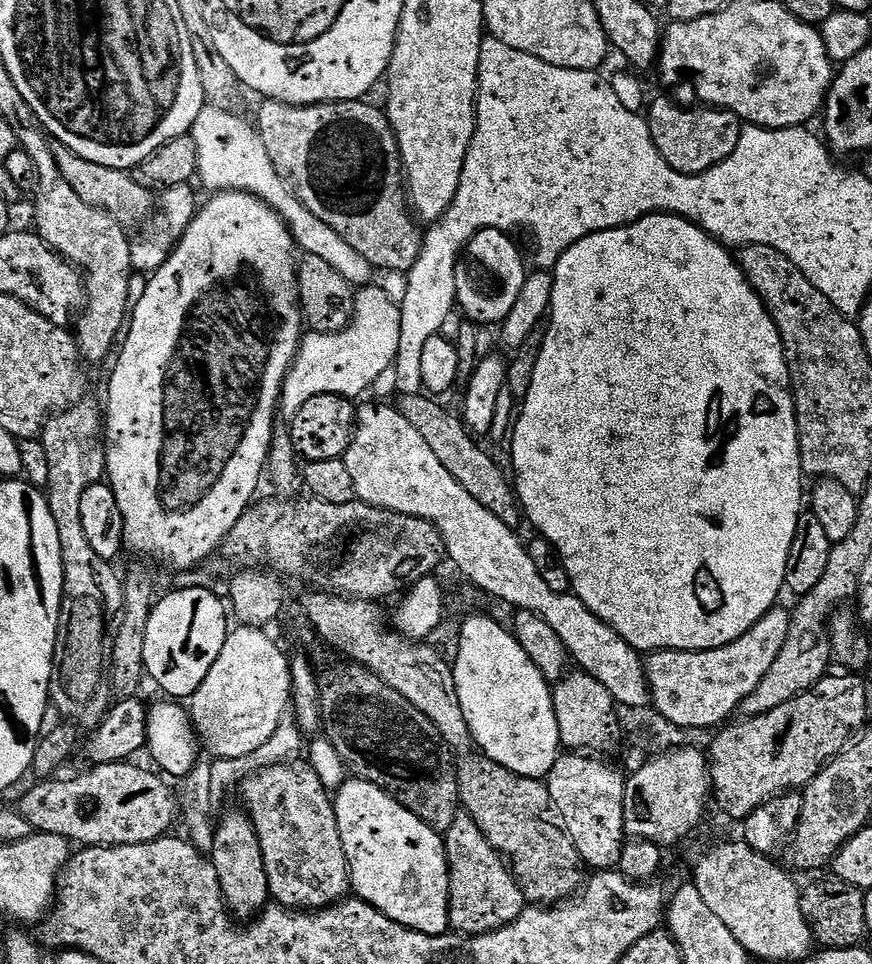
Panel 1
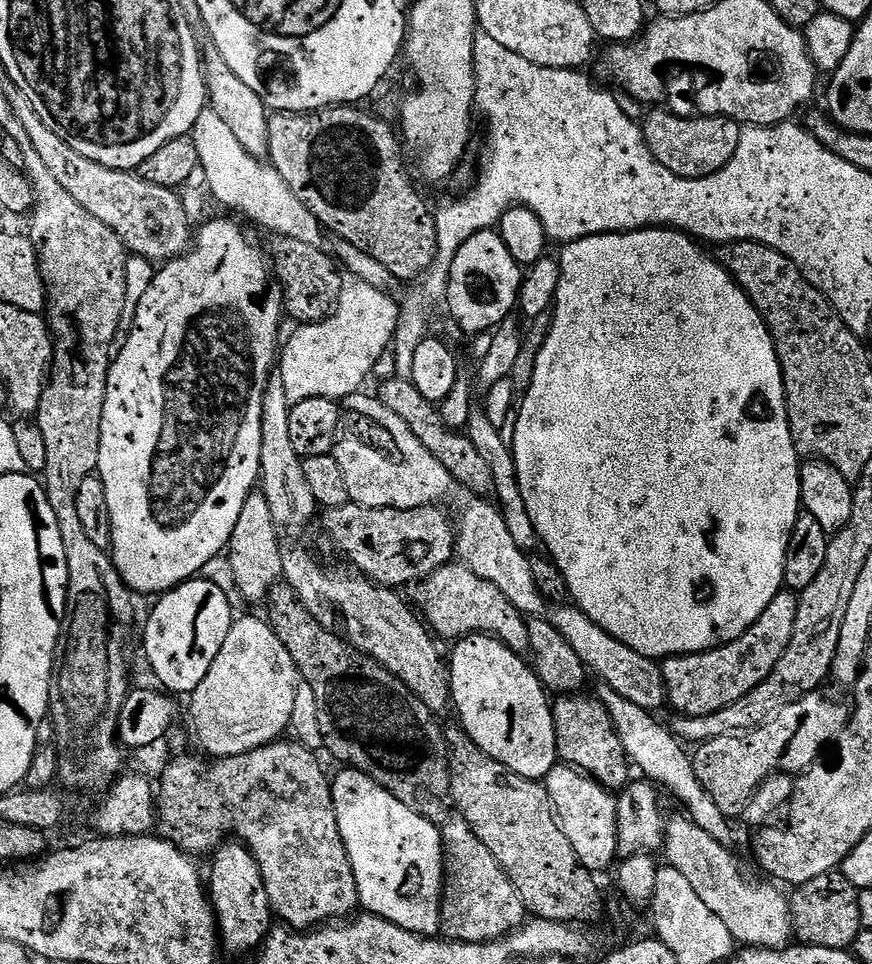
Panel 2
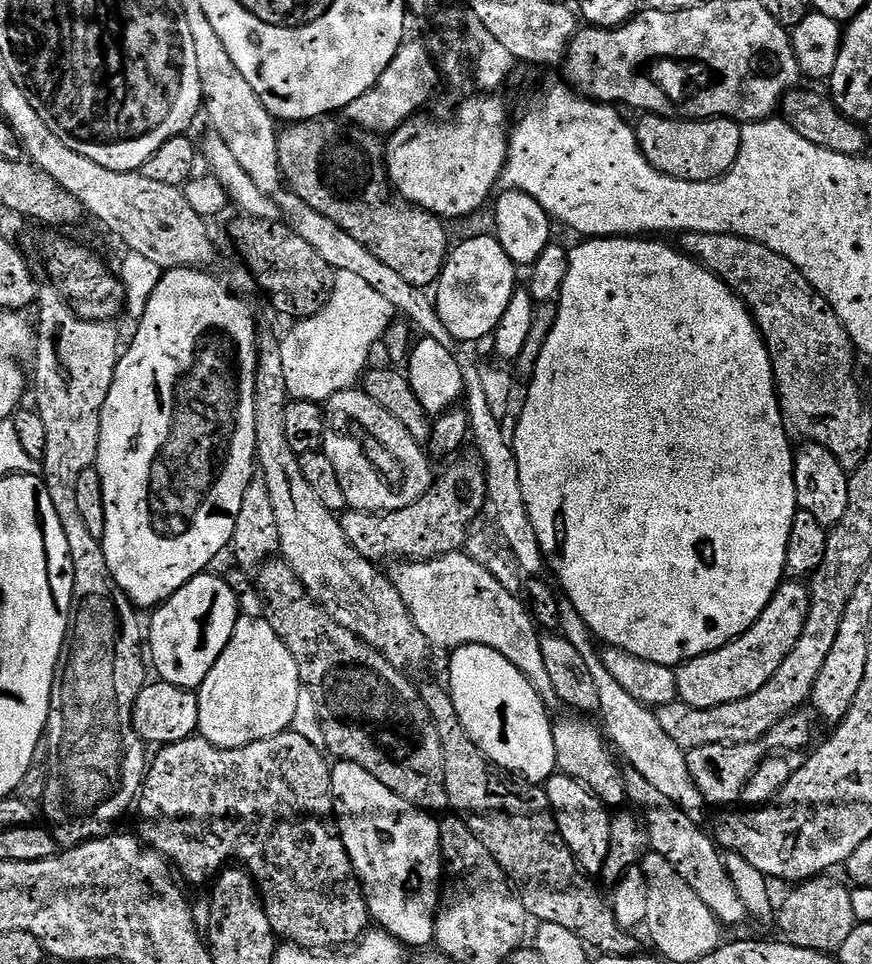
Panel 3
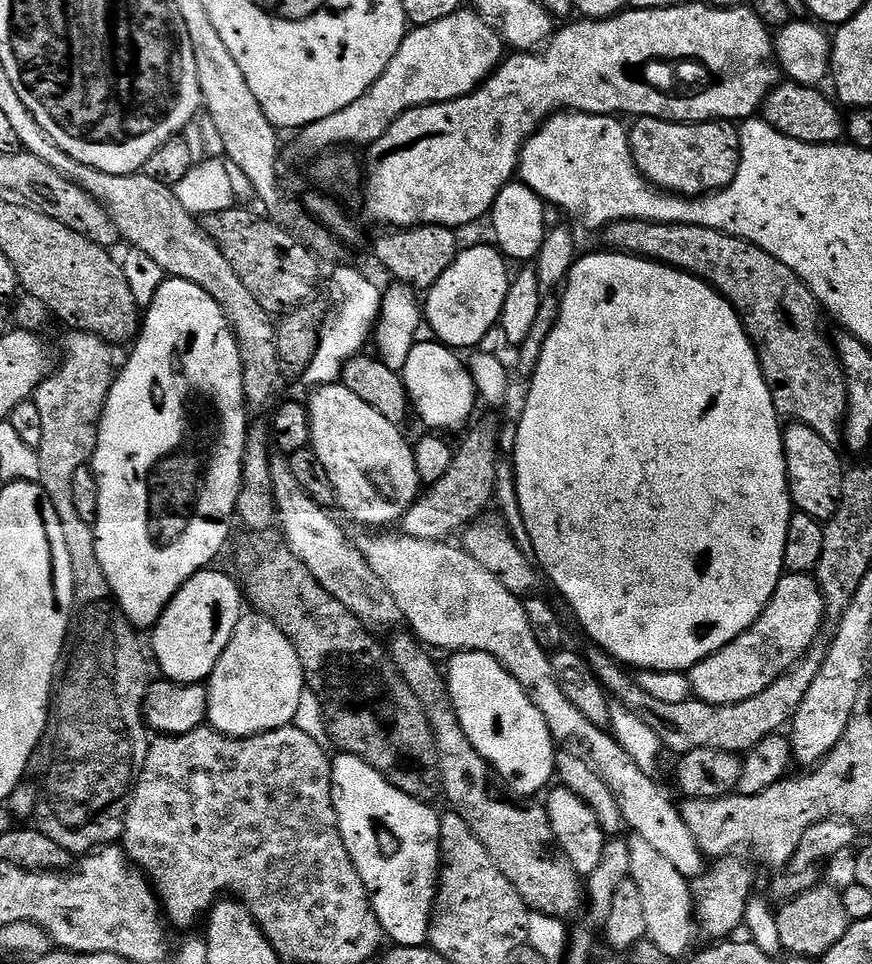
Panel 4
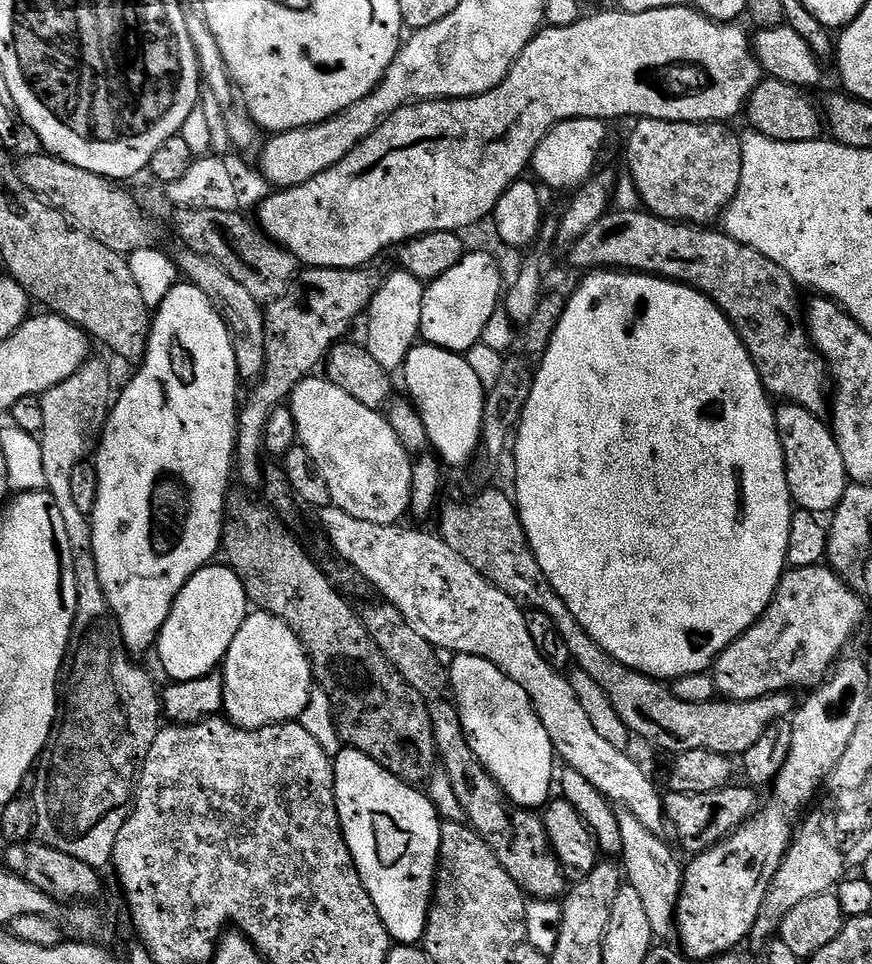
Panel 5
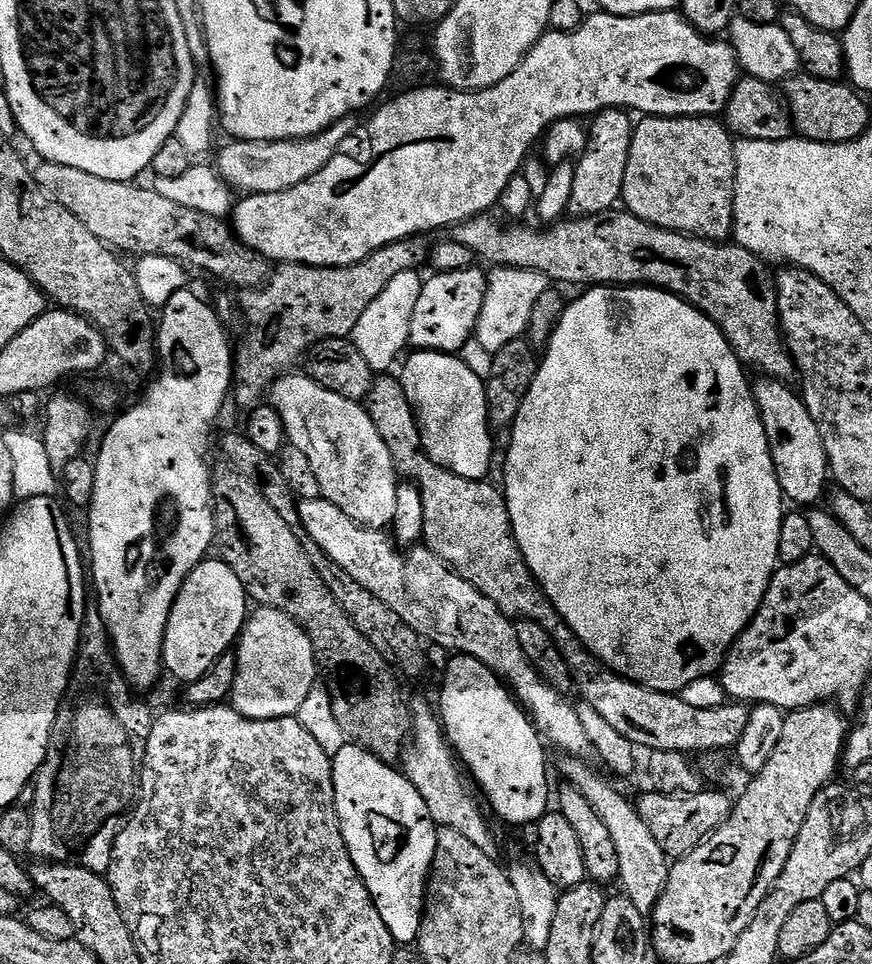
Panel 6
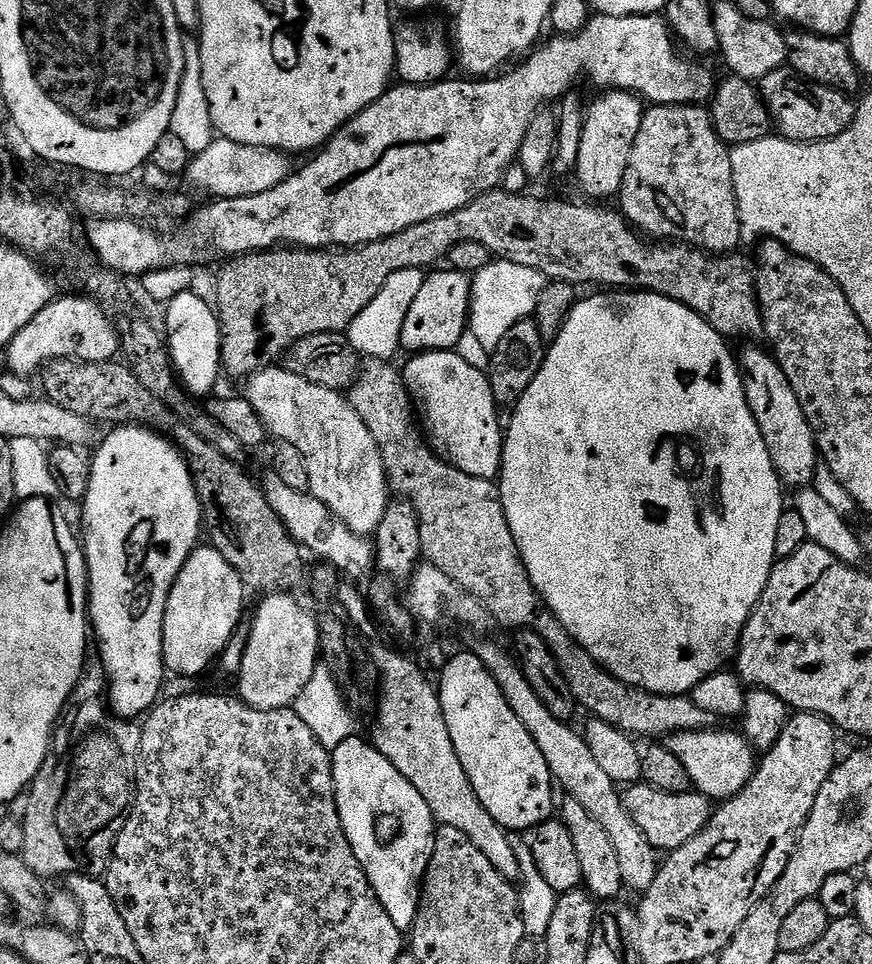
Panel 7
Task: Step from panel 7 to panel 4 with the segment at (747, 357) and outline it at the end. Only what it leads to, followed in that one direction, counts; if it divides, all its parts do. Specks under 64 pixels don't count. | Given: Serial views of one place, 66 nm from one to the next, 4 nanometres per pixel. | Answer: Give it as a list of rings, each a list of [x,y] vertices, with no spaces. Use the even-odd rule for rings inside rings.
[[[789,423],[783,429],[784,457],[788,471],[788,493],[792,496],[795,511],[810,514],[815,520],[827,522],[836,513],[842,494],[842,482],[846,471],[840,465],[837,445],[826,442],[822,434],[810,430],[810,426]]]

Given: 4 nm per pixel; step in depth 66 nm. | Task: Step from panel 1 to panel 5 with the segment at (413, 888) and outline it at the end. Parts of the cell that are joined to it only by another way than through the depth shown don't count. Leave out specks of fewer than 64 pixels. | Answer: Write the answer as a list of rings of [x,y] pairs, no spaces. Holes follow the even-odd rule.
[[[341,747],[332,765],[336,783],[336,809],[344,841],[362,878],[365,890],[376,907],[382,926],[397,945],[419,945],[424,938],[428,921],[428,905],[432,902],[432,889],[436,882],[436,861],[440,858],[440,826],[442,817],[419,787],[402,782],[390,770],[383,768],[374,758],[362,754],[357,748]]]

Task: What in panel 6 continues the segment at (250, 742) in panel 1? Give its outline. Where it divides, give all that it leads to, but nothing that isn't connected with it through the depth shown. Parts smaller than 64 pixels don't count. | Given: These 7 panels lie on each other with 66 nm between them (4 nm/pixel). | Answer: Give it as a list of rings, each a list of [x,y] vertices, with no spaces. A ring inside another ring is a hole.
[[[257,607],[249,615],[235,645],[236,677],[231,707],[251,720],[296,716],[310,690],[318,683],[318,665],[308,635],[282,610]]]

